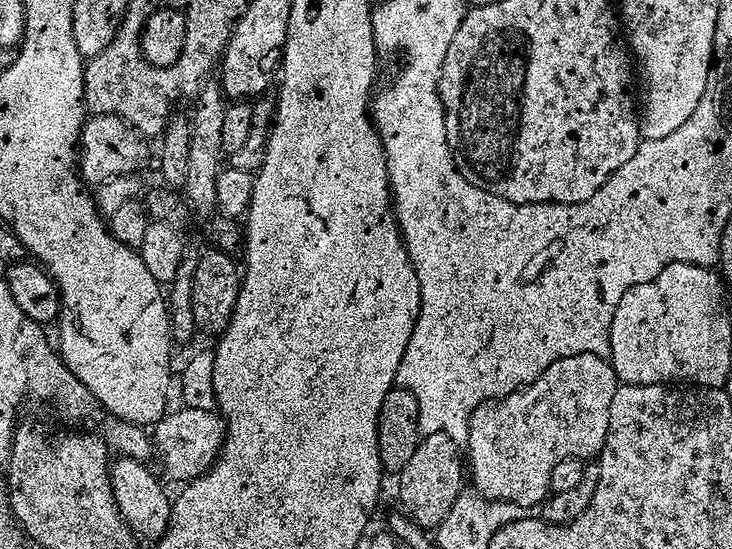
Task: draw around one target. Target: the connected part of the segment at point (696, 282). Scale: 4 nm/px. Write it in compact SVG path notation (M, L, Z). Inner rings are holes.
M667 264L662 271L658 273L654 278L650 278L646 282L642 282L638 286L634 286L630 290L626 290L626 294L622 294L622 298L617 301L614 307L611 309L612 321L608 324L608 356L612 359L612 372L617 376L621 385L637 385L637 384L661 384L671 385L671 380L700 380L708 372L708 367L712 364L712 351L716 348L716 300L712 297L712 280L708 277L709 269L707 267L698 264Z

